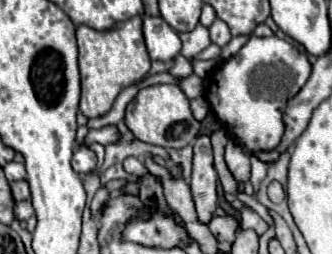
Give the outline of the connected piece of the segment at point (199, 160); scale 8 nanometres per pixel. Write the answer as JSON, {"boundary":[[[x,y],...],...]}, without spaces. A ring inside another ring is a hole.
{"boundary":[[[199,137],[193,145],[193,179],[191,179],[191,193],[195,201],[197,219],[203,225],[209,225],[209,221],[215,215],[217,209],[217,173],[213,167],[213,151],[209,137]]]}

